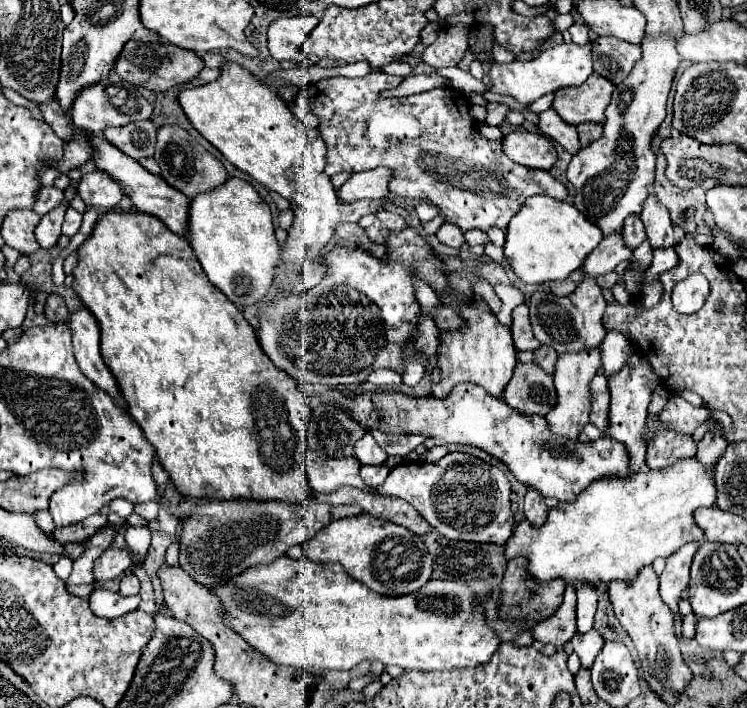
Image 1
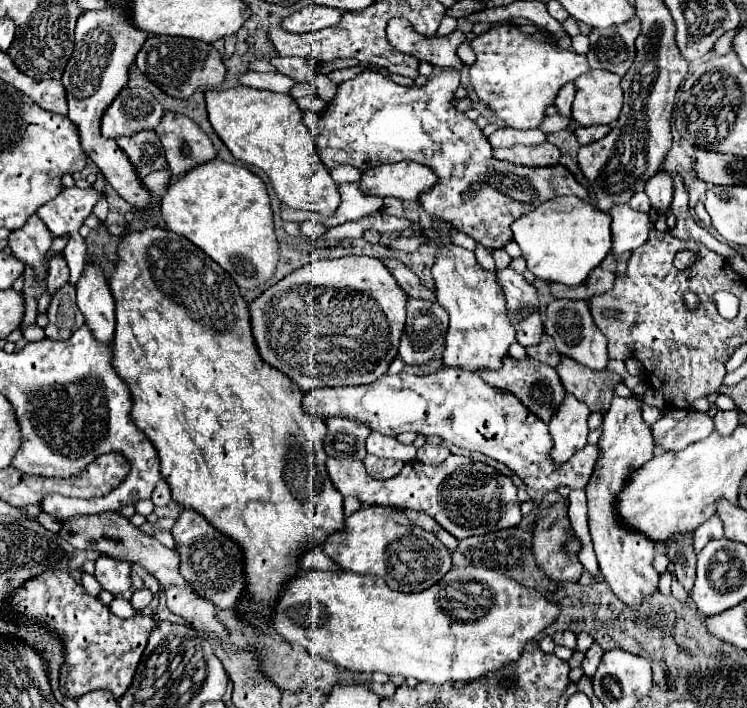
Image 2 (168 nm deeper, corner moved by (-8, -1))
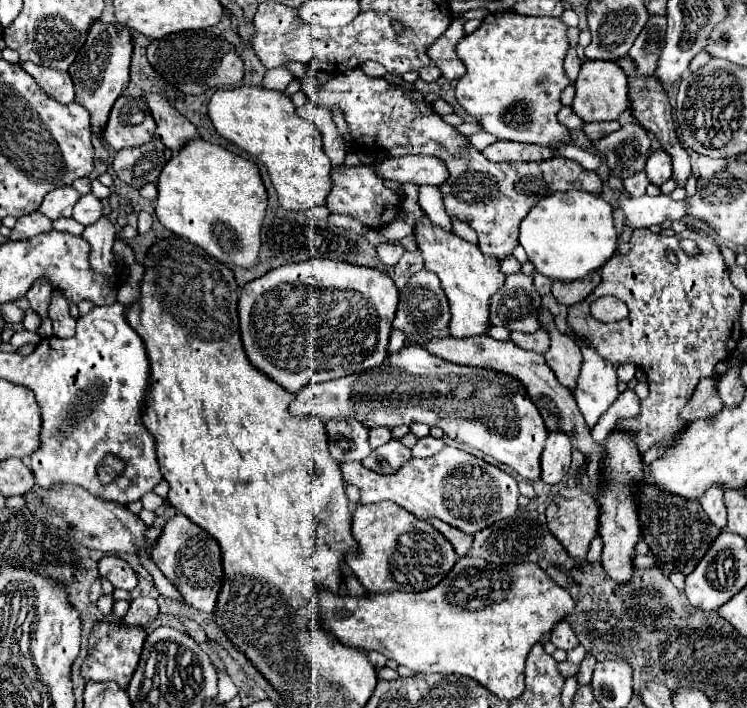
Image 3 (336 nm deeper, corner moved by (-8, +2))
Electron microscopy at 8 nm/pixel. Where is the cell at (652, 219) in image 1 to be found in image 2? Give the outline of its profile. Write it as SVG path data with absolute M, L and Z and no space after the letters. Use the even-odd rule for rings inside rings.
M667 171L655 173L647 183L645 183L645 193L651 199L651 205L659 213L667 213L671 205L671 175Z

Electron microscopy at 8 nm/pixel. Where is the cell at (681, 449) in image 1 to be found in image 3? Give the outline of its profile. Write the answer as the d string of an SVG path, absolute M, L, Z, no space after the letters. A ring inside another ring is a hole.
M703 378L699 382L699 386L695 388L691 400L687 402L687 406L679 412L679 420L687 426L695 420L709 420L709 416L717 416L723 410L723 402L713 386L715 378Z

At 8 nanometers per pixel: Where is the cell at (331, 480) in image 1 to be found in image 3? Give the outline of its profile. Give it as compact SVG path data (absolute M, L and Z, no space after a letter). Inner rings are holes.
M445 446L431 458L411 458L389 476L371 472L361 462L341 464L341 472L347 484L355 484L359 488L359 504L391 500L421 520L439 518L465 534L475 534L497 520L509 518L519 508L519 488L513 476L453 446Z

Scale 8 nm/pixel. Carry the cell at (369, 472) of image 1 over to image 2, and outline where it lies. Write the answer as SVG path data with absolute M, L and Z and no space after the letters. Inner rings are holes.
M367 455L363 459L365 463L365 469L367 473L373 477L373 479L387 479L387 477L393 477L397 475L401 469L403 469L403 461L397 461L397 459L381 459L381 457L375 457L375 455Z

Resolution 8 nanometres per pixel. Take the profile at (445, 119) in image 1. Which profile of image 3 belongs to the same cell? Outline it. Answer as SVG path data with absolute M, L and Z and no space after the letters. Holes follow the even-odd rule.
M353 68L331 78L327 84L323 84L321 92L315 96L315 102L321 106L339 106L343 110L349 134L357 146L359 142L373 142L389 156L425 154L447 162L449 178L439 186L447 214L469 224L479 236L481 252L499 260L511 256L513 248L517 246L519 222L539 200L563 190L601 194L601 178L563 156L529 164L489 162L463 134L449 126L431 108L431 104L425 102L419 90L405 90L397 84L389 84L383 78L367 76L361 68Z

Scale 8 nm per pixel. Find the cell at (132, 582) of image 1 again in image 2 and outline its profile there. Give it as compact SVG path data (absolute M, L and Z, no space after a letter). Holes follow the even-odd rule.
M141 589L141 591L135 591L135 593L133 593L131 605L133 605L137 611L141 611L141 609L145 609L145 607L151 603L151 599L153 599L151 591L149 591L149 589Z

